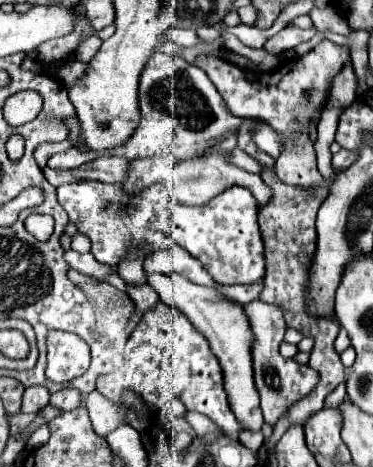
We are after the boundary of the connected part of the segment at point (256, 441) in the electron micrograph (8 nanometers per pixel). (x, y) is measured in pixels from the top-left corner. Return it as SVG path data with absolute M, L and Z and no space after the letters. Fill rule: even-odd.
M244 429L240 431L240 441L246 445L246 447L252 447L252 449L260 449L262 441L264 441L264 435L262 431L250 431L250 429Z

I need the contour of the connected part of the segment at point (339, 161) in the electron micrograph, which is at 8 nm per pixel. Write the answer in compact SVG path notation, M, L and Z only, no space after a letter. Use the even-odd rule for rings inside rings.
M342 149L342 151L338 151L338 153L332 157L332 169L334 169L334 171L344 171L344 169L348 169L354 161L356 161L356 151Z

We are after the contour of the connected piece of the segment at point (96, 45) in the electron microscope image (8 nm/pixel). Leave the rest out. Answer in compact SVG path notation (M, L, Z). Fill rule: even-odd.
M94 33L90 39L86 39L82 43L82 47L78 47L78 51L76 51L74 57L80 59L80 61L90 61L96 55L96 49L100 49L100 45L102 45L102 39Z

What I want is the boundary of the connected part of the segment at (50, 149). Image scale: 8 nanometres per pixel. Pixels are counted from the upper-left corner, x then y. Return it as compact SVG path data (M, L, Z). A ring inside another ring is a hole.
M60 141L60 143L42 143L36 151L34 151L34 159L36 163L44 169L46 167L46 161L52 153L60 153L60 151L66 151L68 147L72 147L70 141Z

